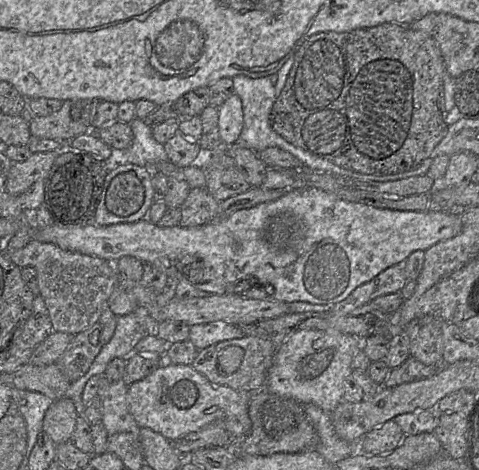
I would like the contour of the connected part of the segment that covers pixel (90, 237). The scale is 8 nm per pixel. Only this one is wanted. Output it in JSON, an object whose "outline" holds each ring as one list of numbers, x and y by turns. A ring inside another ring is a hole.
{"outline":[[302,187,288,190,277,200,239,210,220,222,209,222,202,226,160,227,146,219,109,226,98,226,92,222,73,225,52,223,43,229,32,229,32,239,112,263,121,257,131,256,156,266,167,276,176,277,179,281,187,280,201,293,238,294,242,298,255,300,284,303,303,301,333,306,383,270,403,264,413,251,425,252,434,244,456,236,462,228,461,212,376,208,344,200,333,192,319,188],[188,264,191,268,198,268,198,271,189,273,185,269]]}

